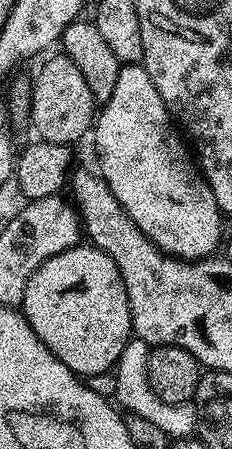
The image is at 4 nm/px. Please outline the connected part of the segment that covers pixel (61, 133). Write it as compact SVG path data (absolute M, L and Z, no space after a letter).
M50 54L45 64L37 71L37 76L32 76L33 100L31 101L31 127L37 130L36 138L46 143L63 143L73 145L76 139L81 139L90 134L91 128L95 122L95 104L91 97L91 89L87 89L87 81L83 81L83 73L75 69L75 61L71 61L65 54Z

